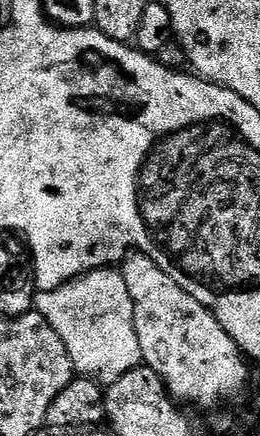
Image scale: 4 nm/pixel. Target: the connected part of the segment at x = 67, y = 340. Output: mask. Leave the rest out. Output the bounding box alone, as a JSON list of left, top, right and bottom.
[34,269,141,384]

